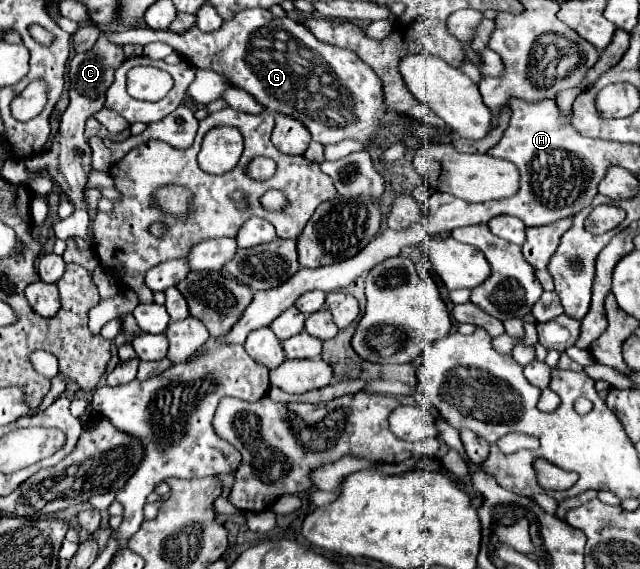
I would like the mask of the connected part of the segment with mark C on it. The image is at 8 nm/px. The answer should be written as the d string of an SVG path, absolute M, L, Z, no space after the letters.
M100 35L100 39L96 41L96 45L90 51L74 55L74 59L70 61L70 69L68 69L70 103L68 103L66 111L60 117L60 127L58 127L58 133L52 139L52 147L50 147L50 151L46 155L34 155L34 157L30 157L26 161L28 169L48 171L58 181L62 191L70 197L70 201L76 207L84 207L82 193L84 193L86 177L92 171L92 165L90 165L90 153L92 151L90 151L90 147L86 145L86 139L84 139L84 125L86 125L88 117L92 117L94 113L98 113L104 107L106 91L114 81L114 71L118 69L118 65L124 59L126 57L124 57L122 47L116 47L114 43L110 43L102 35Z

